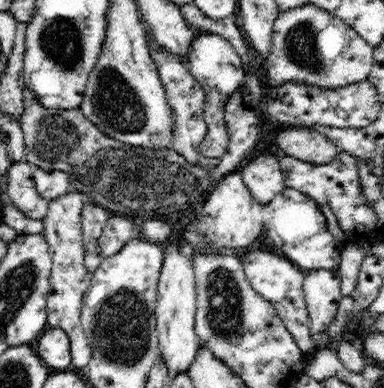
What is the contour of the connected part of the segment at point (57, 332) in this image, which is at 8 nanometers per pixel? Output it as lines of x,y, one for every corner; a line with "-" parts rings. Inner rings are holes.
47,328
32,346
43,363
52,371
71,368
70,340
62,328

